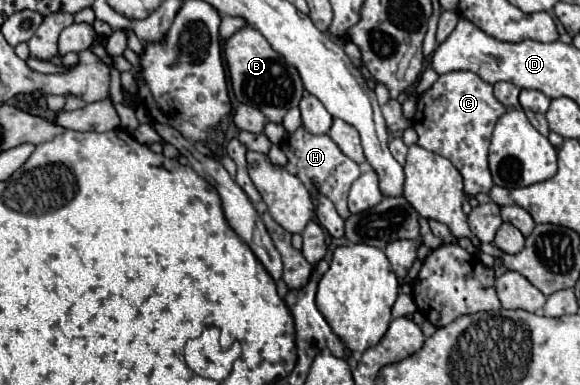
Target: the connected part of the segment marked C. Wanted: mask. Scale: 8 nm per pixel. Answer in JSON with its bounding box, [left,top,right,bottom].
[413,72,505,196]

